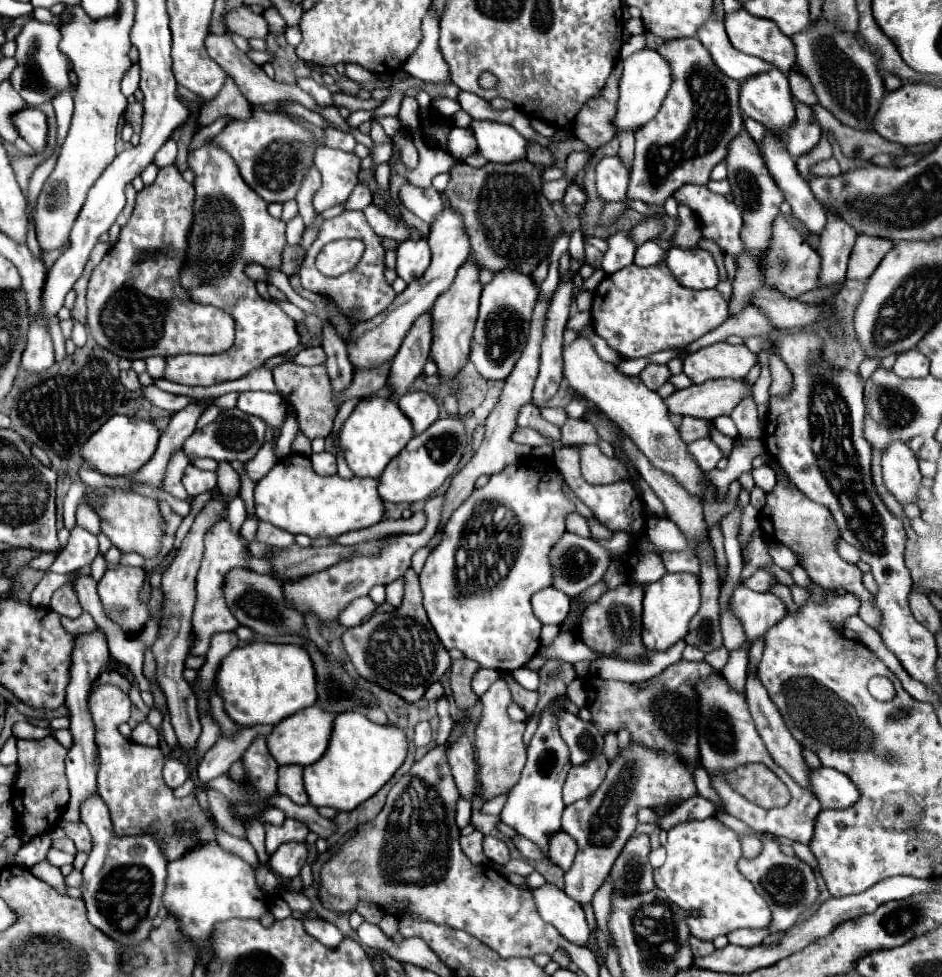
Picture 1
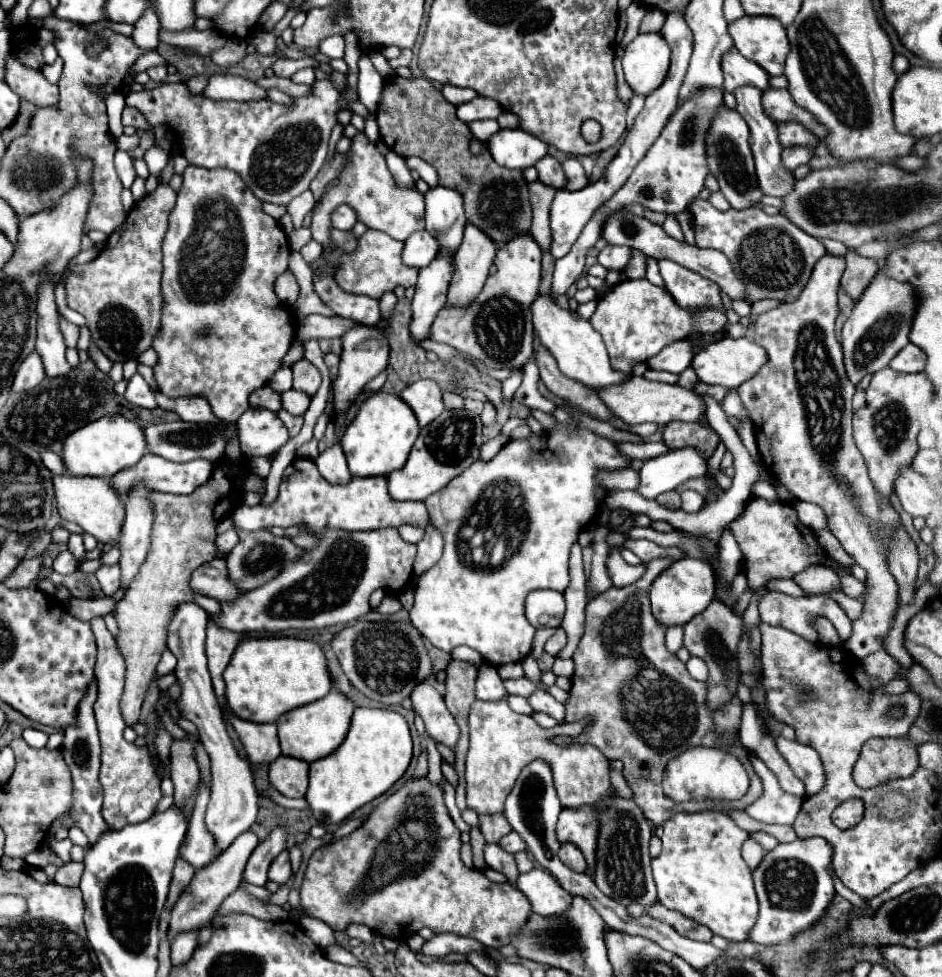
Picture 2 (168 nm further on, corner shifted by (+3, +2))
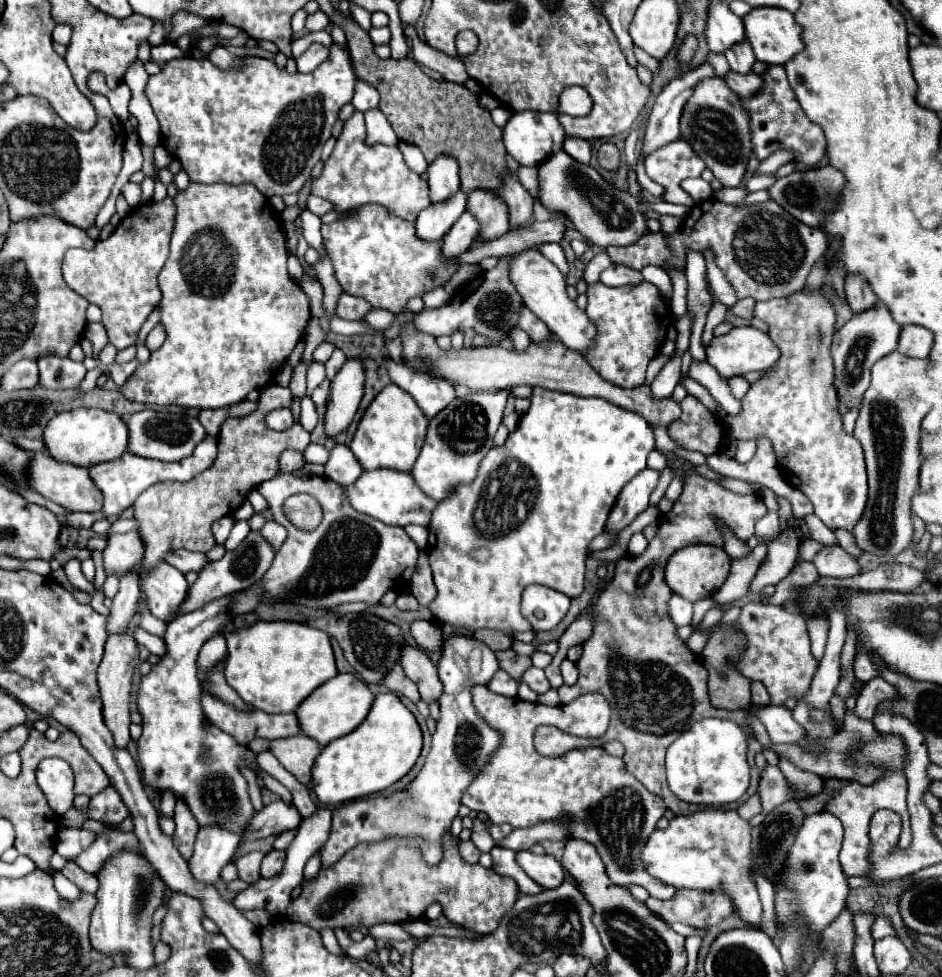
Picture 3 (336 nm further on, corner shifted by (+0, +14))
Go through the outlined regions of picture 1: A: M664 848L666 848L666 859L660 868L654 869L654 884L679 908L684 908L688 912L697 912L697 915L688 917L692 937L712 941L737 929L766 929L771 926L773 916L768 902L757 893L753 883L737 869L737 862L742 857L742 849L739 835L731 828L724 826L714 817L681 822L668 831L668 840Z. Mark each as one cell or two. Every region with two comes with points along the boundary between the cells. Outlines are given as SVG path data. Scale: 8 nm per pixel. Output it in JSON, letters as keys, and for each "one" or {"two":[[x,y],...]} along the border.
{"A":"one"}

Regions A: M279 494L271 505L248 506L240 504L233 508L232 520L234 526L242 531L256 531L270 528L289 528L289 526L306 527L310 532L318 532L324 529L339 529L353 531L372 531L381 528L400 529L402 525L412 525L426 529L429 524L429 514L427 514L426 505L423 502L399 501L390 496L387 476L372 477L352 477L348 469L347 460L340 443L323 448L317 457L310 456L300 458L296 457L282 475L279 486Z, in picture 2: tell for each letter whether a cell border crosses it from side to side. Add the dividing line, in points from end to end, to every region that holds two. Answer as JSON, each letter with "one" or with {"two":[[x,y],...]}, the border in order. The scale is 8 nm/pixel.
{"A":{"two":[[313,458],[312,460],[318,472],[332,484],[347,483],[352,477]]}}

